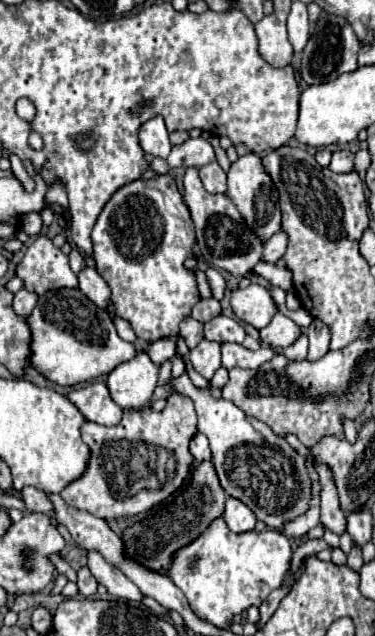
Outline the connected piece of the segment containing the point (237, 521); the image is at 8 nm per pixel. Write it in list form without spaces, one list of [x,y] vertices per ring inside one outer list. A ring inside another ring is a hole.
[[[227,496],[227,502],[225,502],[225,514],[223,514],[227,526],[233,530],[233,532],[249,532],[255,528],[257,524],[257,518],[253,516],[251,508],[247,504],[241,504],[241,500],[233,498],[233,496]]]

